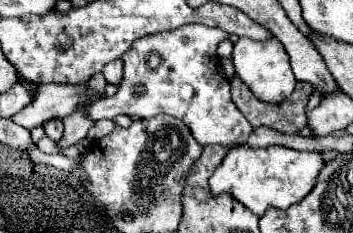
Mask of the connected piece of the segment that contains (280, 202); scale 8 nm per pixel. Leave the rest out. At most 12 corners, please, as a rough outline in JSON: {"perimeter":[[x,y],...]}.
{"perimeter":[[279,145],[225,155],[209,177],[261,217],[313,191],[321,153]]}

